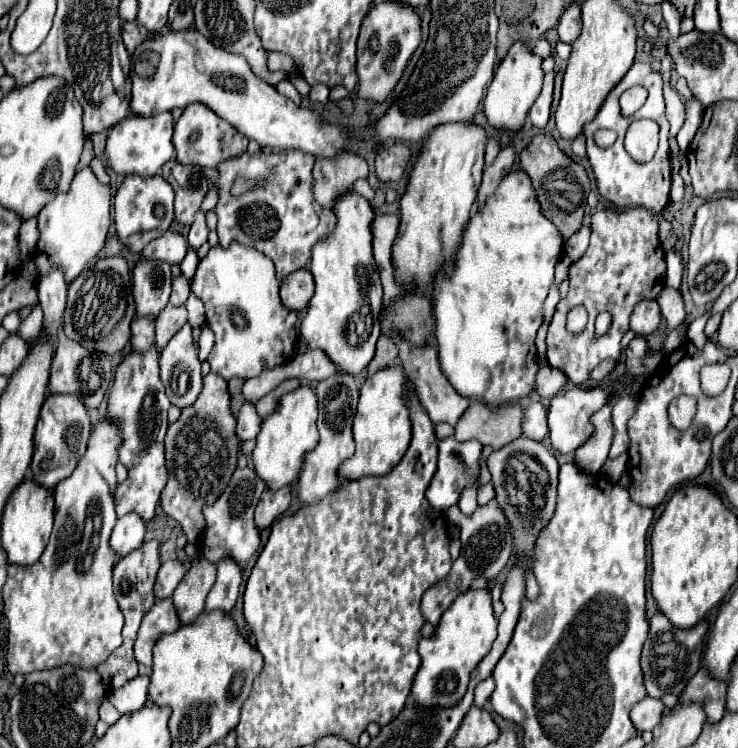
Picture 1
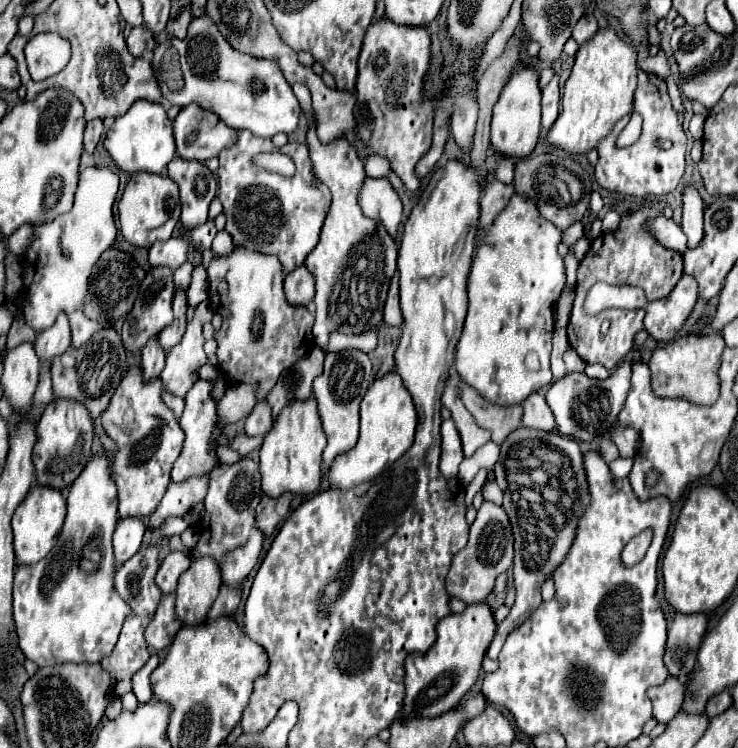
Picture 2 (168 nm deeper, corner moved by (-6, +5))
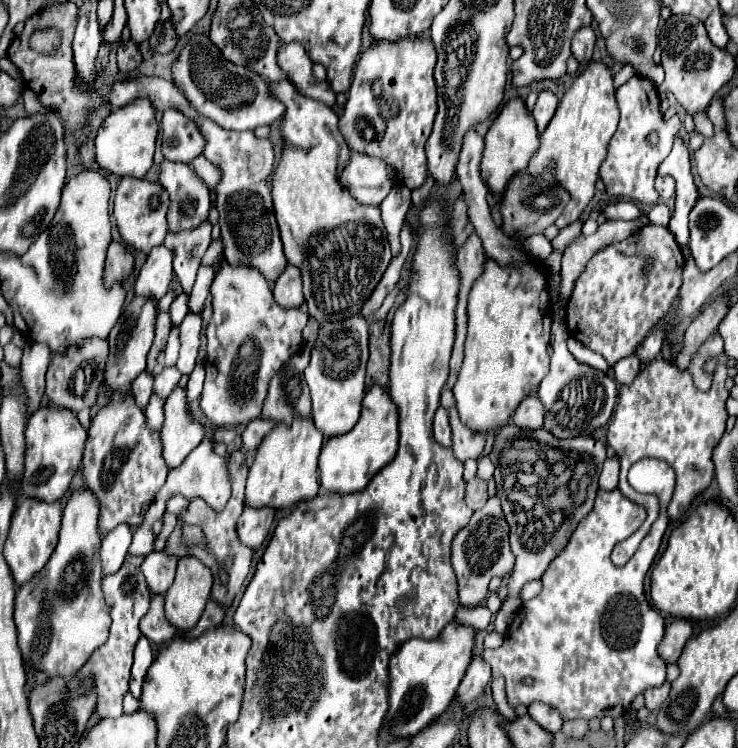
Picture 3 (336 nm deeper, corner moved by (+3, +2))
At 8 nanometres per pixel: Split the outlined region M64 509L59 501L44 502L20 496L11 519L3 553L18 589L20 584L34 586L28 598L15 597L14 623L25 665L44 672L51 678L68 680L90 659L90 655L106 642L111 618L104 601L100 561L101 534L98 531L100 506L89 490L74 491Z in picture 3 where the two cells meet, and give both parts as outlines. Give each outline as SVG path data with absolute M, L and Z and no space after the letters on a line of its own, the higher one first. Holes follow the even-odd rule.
M89 490L74 491L63 509L61 528L56 549L42 571L31 579L34 586L28 598L15 597L14 623L17 639L25 665L33 671L44 672L51 678L68 680L77 675L78 670L90 659L90 655L106 642L111 618L104 601L101 582L103 580L100 561L101 534L98 531L100 506Z
M23 496L18 498L3 548L6 562L18 589L24 582L26 585L30 584L31 579L42 571L54 553L59 539L62 514L63 508L59 501L48 503L37 498Z

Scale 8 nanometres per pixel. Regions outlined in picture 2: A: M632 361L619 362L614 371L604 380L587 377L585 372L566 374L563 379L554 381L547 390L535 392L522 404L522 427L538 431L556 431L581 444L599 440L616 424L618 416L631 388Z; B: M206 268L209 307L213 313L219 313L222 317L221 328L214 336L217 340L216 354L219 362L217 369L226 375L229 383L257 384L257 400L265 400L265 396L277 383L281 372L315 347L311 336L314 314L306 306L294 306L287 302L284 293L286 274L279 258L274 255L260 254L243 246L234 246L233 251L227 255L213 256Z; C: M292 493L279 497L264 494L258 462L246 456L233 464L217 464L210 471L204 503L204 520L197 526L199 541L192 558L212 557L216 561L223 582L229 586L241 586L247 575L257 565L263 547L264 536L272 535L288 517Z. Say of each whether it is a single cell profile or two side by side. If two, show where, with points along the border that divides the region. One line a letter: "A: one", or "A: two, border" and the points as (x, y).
A: two, border (544, 392), (545, 401), (554, 419), (555, 430)
B: one
C: two, border (264, 494), (256, 506), (254, 515), (256, 526), (264, 535)

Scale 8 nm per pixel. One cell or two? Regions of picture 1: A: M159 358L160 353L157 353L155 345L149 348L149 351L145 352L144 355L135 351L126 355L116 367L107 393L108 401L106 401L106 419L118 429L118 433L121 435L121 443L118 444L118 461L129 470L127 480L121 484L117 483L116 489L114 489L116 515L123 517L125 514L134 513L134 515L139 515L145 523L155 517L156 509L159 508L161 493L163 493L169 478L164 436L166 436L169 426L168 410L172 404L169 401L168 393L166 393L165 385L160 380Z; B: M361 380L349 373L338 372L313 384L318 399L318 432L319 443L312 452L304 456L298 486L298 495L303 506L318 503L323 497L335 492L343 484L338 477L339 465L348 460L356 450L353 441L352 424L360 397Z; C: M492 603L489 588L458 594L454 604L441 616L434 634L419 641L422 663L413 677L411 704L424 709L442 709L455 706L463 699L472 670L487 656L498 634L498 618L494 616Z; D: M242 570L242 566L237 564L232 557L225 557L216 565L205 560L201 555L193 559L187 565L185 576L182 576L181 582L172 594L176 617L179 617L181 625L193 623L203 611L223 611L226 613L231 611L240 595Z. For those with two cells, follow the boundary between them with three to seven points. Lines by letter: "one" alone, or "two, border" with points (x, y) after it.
A: one
B: one
C: one
D: two, border (216, 565), (214, 582), (206, 595), (204, 603), (205, 610)

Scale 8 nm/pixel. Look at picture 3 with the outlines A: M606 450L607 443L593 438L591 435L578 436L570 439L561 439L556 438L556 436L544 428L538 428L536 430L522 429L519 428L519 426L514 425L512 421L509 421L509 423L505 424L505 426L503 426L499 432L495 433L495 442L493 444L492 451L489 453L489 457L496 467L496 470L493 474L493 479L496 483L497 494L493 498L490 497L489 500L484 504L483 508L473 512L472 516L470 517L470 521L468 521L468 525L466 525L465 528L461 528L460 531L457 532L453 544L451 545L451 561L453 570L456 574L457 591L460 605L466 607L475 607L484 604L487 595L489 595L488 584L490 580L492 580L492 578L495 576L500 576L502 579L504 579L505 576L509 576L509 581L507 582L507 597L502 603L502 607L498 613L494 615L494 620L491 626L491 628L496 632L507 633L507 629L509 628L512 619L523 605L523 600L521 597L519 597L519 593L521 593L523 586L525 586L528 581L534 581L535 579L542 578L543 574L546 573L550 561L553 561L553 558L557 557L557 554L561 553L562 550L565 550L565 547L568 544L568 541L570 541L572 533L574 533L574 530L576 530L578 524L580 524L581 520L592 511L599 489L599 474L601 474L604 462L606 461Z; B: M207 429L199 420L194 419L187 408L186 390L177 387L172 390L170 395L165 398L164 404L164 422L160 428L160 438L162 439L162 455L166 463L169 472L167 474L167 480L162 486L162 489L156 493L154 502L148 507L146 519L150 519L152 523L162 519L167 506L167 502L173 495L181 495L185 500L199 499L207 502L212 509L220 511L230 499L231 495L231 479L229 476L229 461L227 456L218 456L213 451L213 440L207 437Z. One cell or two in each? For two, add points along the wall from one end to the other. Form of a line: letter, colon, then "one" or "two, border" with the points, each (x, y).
A: two, border (496, 495), (509, 528), (508, 540), (514, 557), (514, 565), (510, 575)
B: two, border (207, 437), (176, 467), (169, 469)

